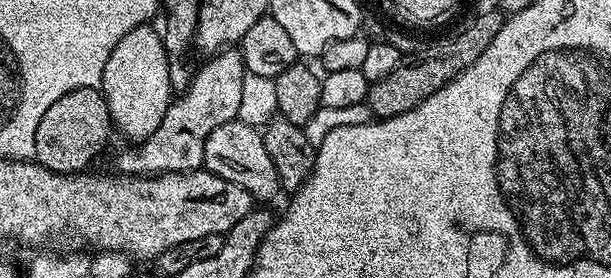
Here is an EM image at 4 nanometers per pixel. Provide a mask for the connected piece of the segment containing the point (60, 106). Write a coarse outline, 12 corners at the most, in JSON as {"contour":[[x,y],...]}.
{"contour":[[99,88],[50,103],[34,160],[83,173],[113,132]]}

